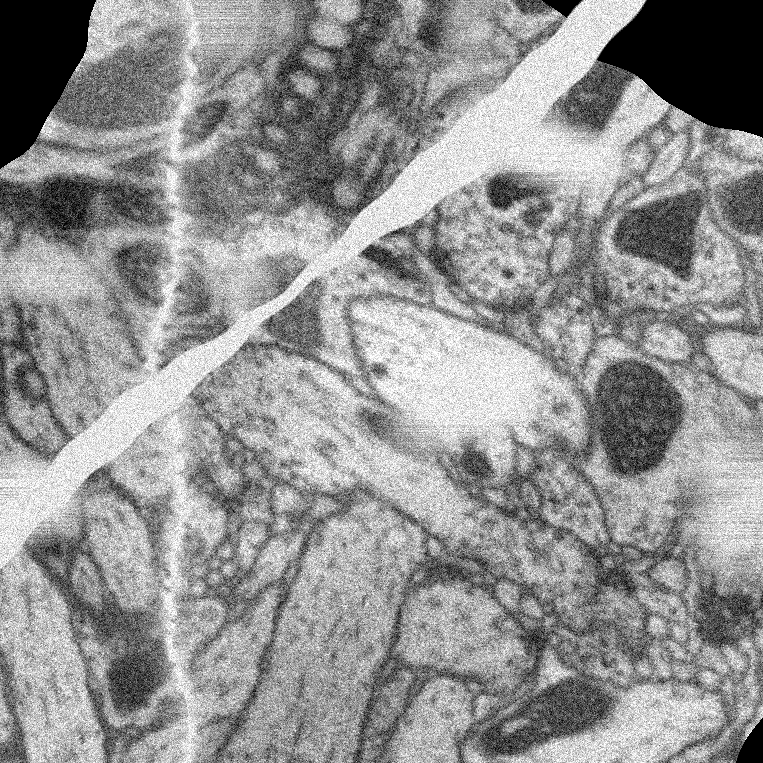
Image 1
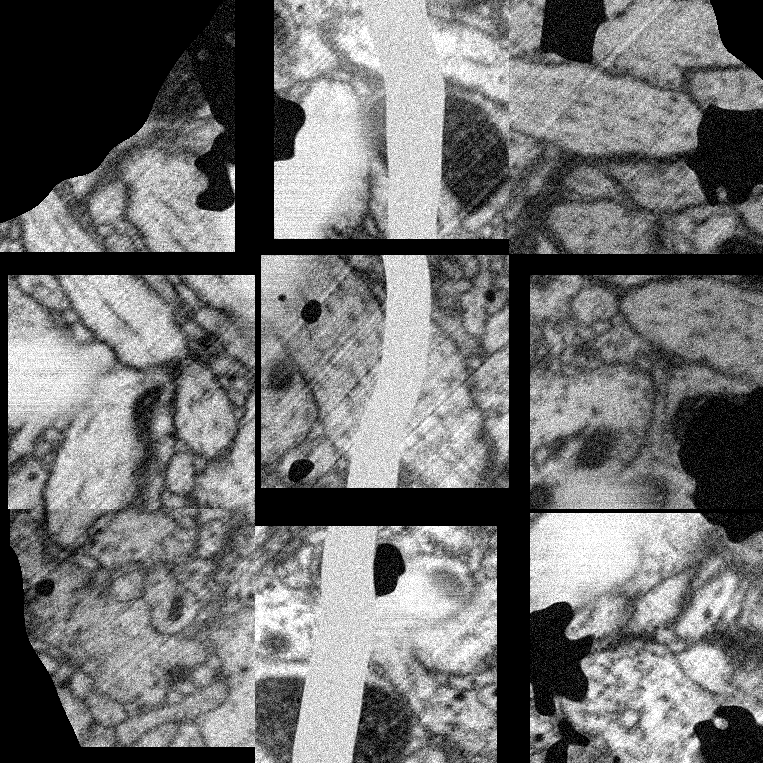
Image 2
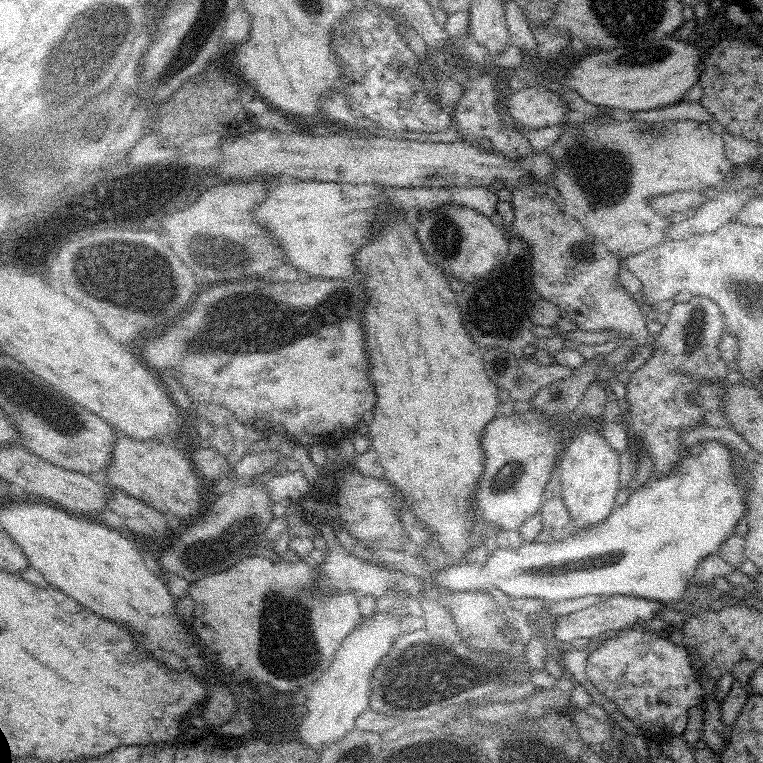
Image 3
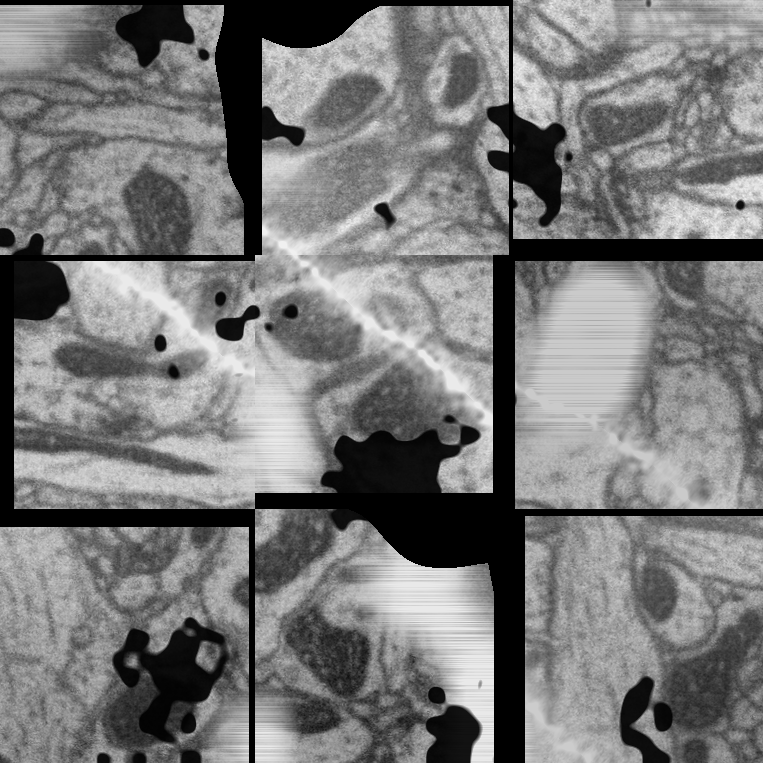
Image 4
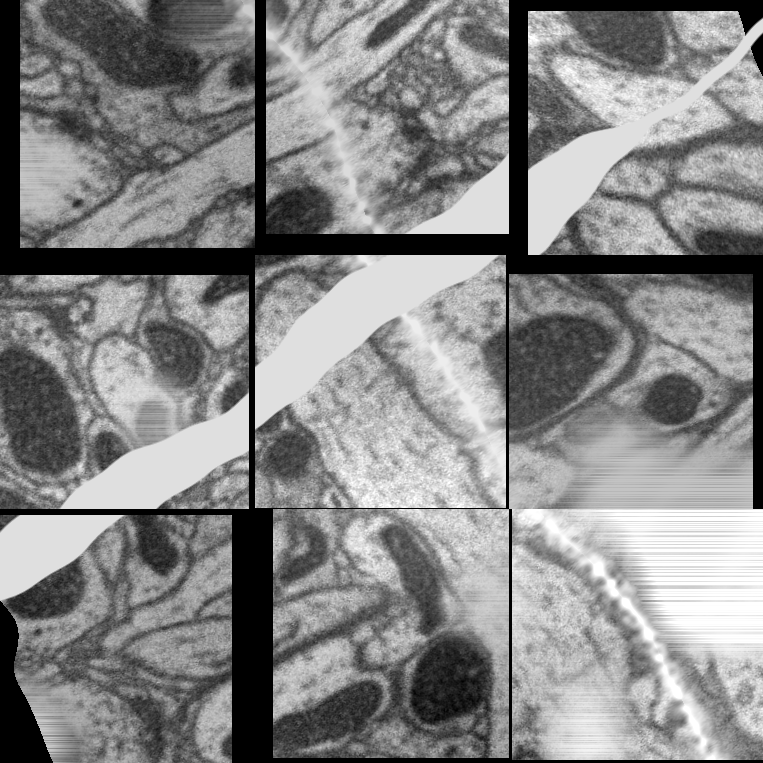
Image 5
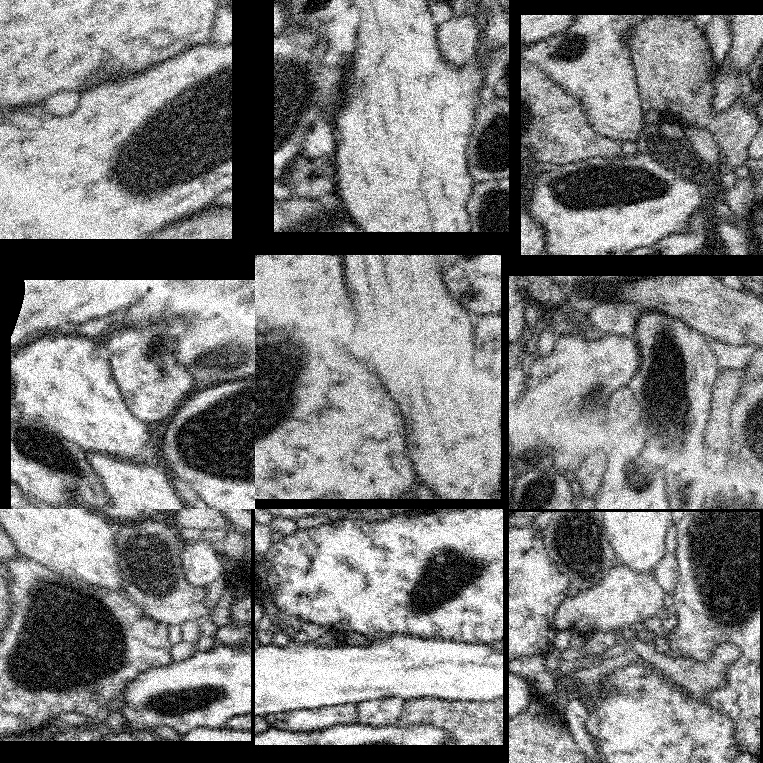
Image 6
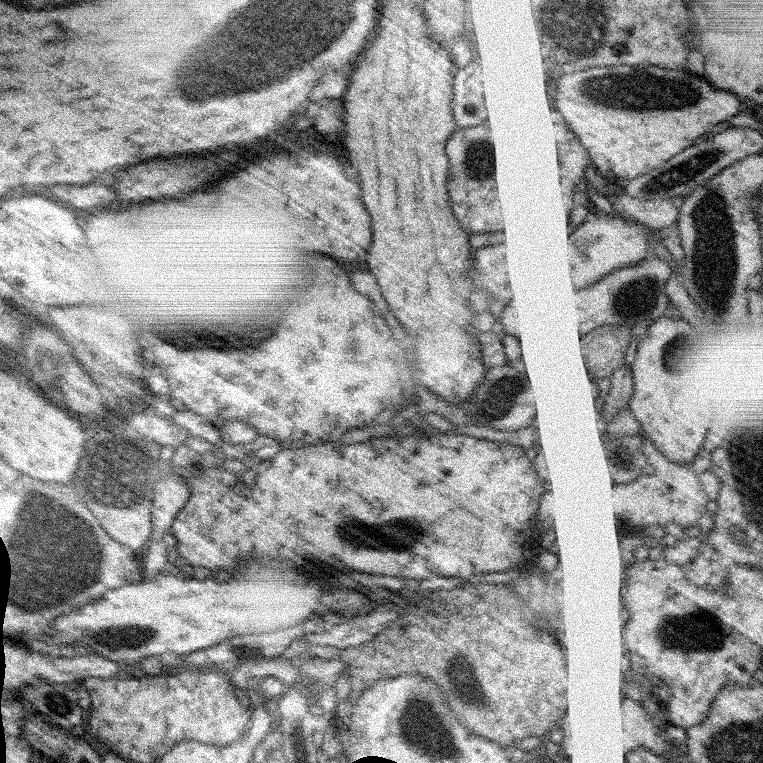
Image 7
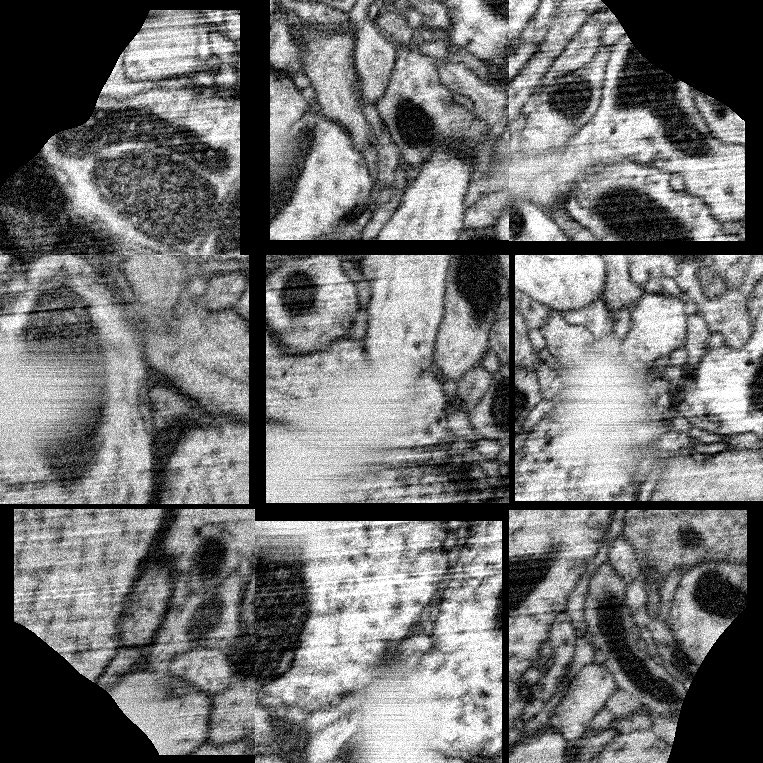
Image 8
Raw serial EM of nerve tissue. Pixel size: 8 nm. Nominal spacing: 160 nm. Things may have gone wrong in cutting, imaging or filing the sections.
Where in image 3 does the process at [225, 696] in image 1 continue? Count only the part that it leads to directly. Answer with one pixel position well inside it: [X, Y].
[336, 700]

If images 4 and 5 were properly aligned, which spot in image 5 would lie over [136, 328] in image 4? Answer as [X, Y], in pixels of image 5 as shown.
[261, 286]

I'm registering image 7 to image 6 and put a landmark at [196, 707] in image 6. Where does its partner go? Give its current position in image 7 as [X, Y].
[168, 629]

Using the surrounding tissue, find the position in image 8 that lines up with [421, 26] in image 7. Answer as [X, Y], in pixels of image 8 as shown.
[129, 278]

